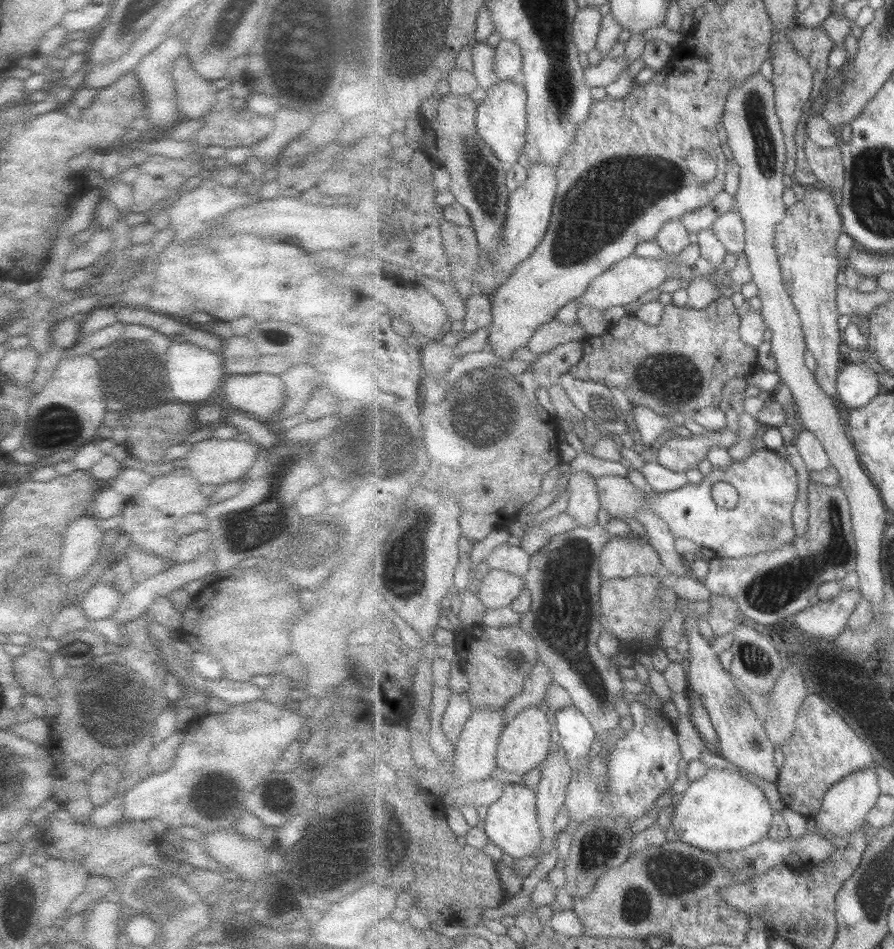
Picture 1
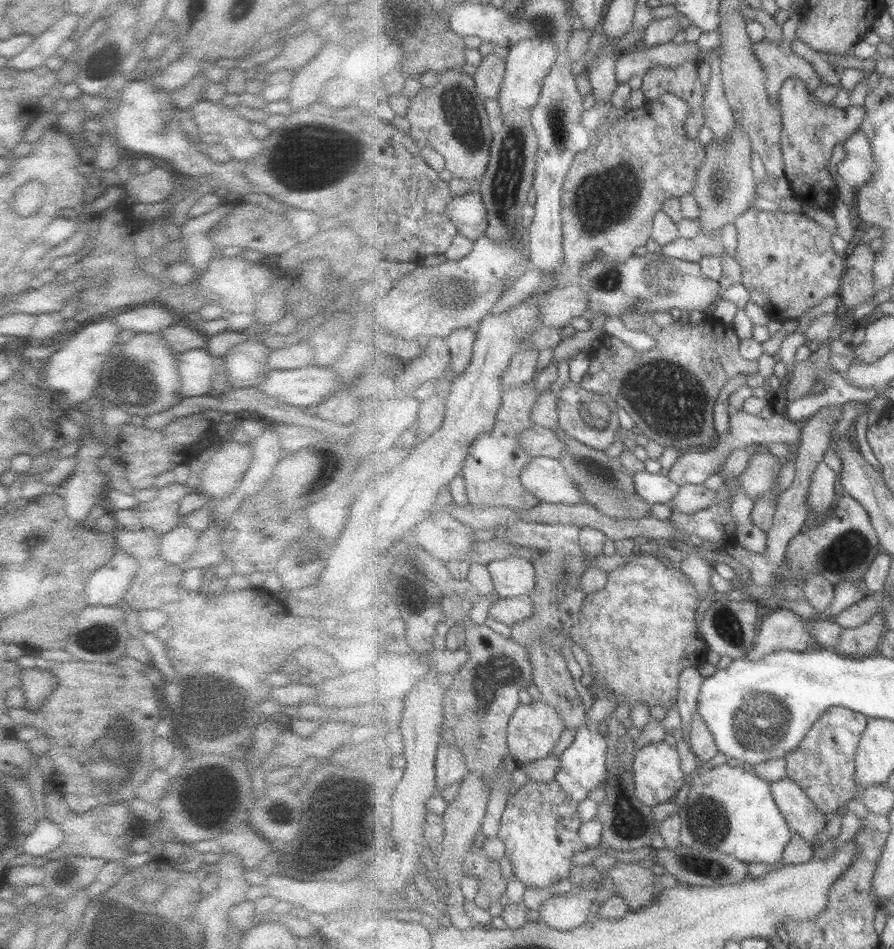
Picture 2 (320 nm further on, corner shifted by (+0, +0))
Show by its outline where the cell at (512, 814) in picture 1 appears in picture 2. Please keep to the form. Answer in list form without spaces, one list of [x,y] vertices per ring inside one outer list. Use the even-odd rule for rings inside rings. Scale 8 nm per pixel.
[[[527,781],[519,787],[506,806],[498,839],[506,845],[514,876],[528,887],[549,888],[552,884],[568,878],[575,855],[585,852],[588,845],[579,838],[581,820],[577,802],[566,793],[557,781]]]

